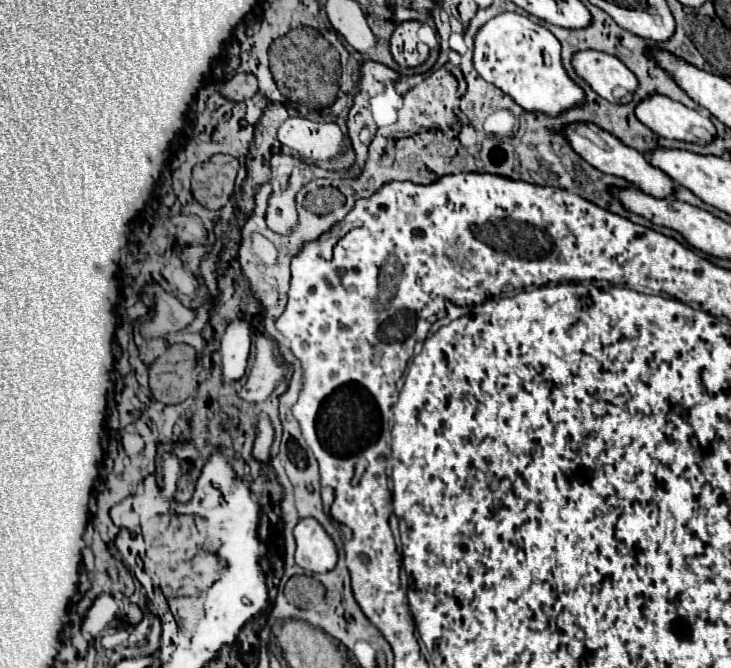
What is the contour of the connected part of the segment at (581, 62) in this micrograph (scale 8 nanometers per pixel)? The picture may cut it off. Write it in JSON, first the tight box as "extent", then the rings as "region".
{"extent":[571,50,637,102],"region":[[[579,50],[571,56],[571,66],[601,98],[609,102],[629,102],[637,88],[635,74],[615,56],[599,50]]]}

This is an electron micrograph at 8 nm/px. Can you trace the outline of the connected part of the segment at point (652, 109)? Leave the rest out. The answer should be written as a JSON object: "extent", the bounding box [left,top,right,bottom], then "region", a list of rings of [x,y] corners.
{"extent":[635,92,715,144],"region":[[[657,92],[635,106],[635,116],[663,138],[707,144],[715,136],[715,126],[709,116]]]}

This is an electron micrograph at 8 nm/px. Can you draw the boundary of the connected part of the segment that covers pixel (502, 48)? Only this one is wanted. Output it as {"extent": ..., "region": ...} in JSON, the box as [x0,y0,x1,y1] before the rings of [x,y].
{"extent":[473,12,583,116],"region":[[[503,12],[485,22],[475,34],[473,66],[479,76],[505,94],[509,94],[525,110],[543,110],[551,116],[583,102],[583,90],[567,76],[561,66],[561,44],[545,28],[527,16]]]}

